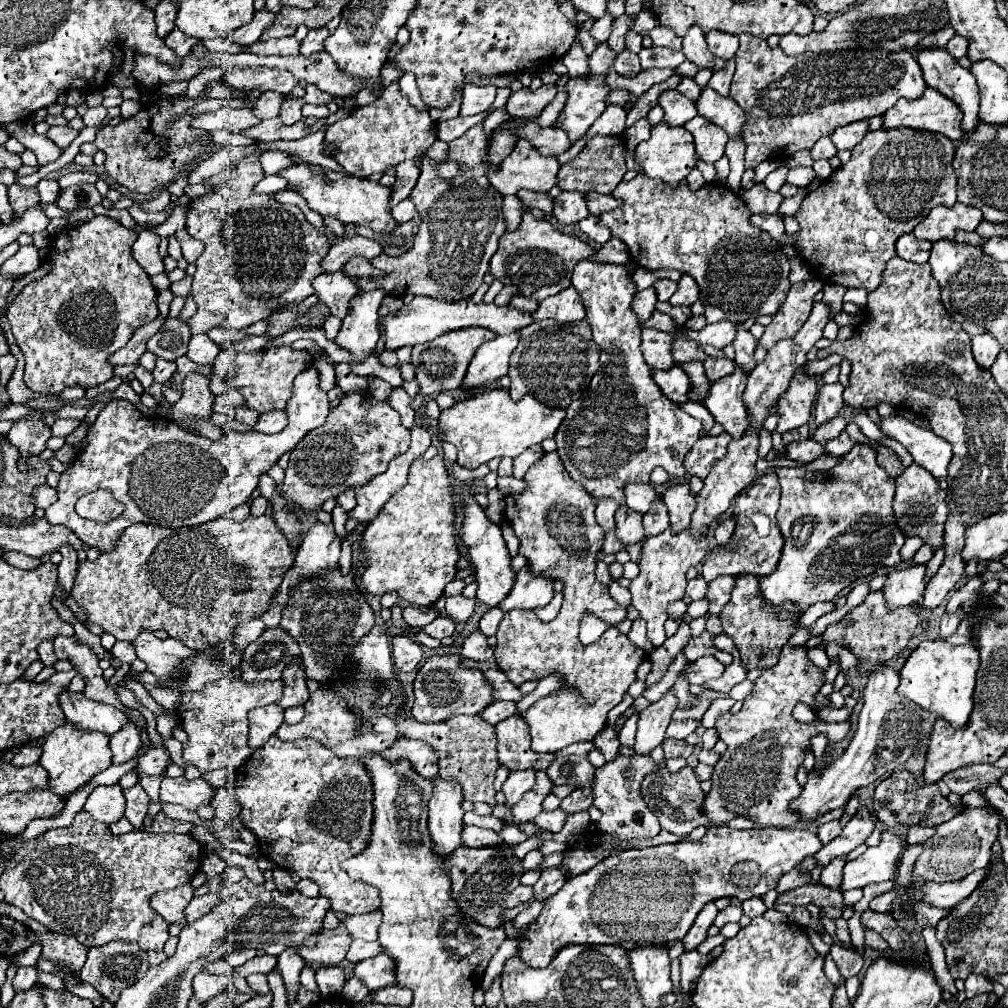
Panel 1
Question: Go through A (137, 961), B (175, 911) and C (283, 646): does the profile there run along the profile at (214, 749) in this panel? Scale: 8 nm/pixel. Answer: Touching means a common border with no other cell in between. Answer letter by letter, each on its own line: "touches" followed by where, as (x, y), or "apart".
A: apart
B: apart
C: touches (260, 680)

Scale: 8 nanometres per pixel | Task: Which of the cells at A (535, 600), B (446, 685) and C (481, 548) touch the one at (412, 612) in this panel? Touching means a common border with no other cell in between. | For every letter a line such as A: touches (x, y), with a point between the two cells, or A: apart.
A: apart
B: apart
C: apart

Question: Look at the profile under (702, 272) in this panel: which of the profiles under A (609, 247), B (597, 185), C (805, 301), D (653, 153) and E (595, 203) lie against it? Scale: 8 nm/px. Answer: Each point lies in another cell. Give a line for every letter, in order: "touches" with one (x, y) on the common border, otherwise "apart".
A: touches (625, 244)
B: touches (616, 187)
C: touches (784, 300)
D: touches (663, 181)
E: touches (614, 208)

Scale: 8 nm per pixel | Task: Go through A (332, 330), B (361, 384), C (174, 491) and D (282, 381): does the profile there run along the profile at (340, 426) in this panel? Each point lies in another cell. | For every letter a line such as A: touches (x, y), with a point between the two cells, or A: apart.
A: apart
B: touches (356, 393)
C: touches (312, 430)
D: apart

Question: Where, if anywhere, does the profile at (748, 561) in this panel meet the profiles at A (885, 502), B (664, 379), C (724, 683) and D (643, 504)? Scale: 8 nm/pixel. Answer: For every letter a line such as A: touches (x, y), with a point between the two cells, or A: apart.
A: touches (777, 524)
B: apart
C: apart
D: apart

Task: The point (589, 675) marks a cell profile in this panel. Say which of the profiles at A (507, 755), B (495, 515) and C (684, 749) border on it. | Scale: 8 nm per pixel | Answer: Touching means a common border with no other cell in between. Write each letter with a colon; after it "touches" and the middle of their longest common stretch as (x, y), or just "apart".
A: touches (530, 736)
B: touches (504, 508)
C: apart

